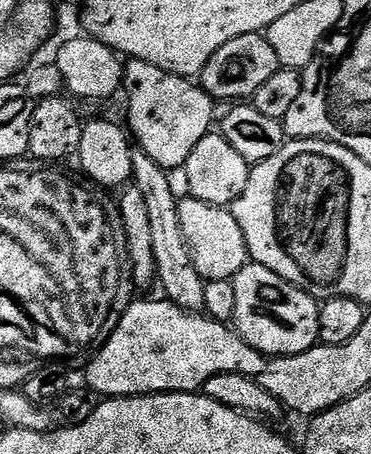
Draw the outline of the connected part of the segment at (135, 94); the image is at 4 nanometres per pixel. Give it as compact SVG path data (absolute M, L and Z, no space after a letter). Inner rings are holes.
M128 59L124 63L122 91L128 94L126 127L131 138L167 172L183 167L190 153L194 153L194 145L213 130L212 118L217 104L203 86L191 78L172 75L141 59Z

